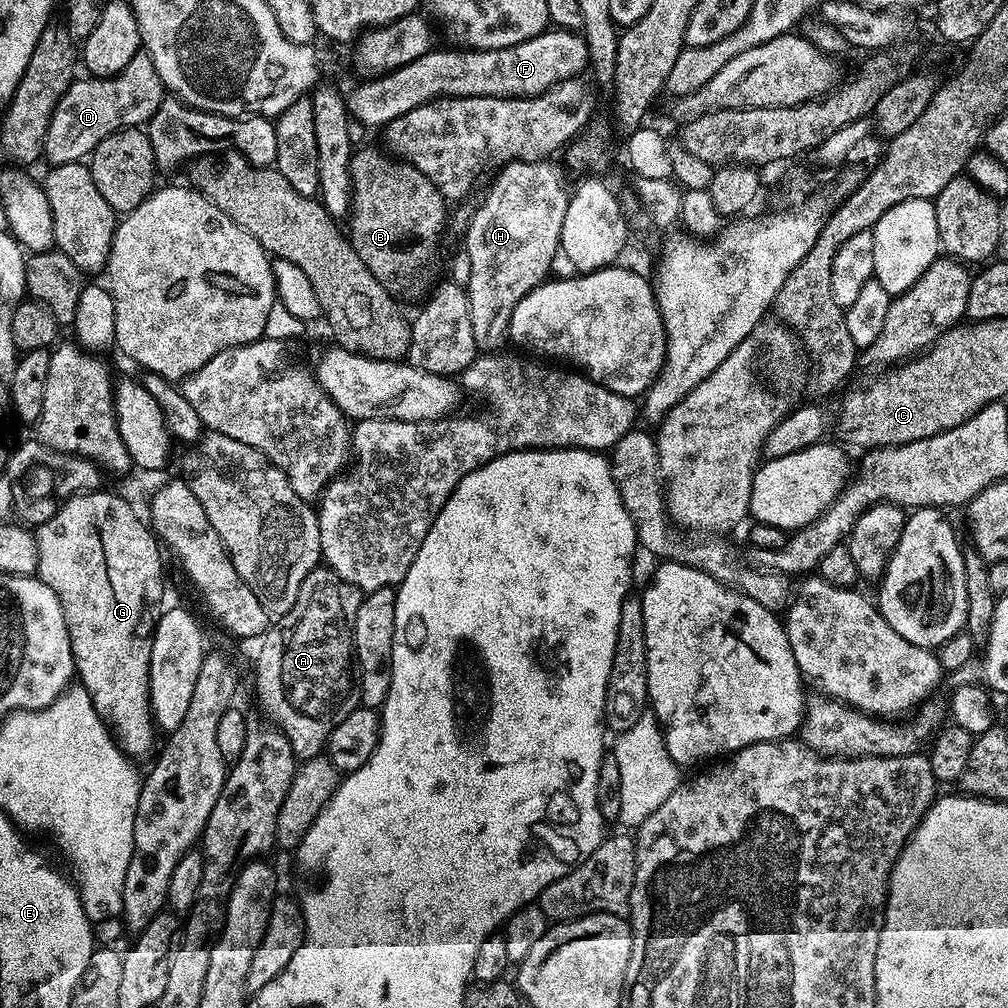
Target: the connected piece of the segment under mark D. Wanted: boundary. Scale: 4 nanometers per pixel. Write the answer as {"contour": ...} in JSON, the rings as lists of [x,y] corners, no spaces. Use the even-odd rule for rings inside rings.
{"contour":[[[141,50],[126,62],[126,66],[115,76],[103,78],[87,78],[88,80],[73,79],[72,85],[66,90],[66,94],[58,102],[54,110],[54,118],[50,118],[50,130],[46,130],[46,142],[44,143],[45,161],[49,165],[75,164],[91,157],[92,151],[110,134],[121,132],[123,128],[139,128],[147,125],[152,115],[158,110],[158,106],[166,98],[164,83],[158,78],[158,70],[154,70],[154,62],[148,57],[147,52]]]}

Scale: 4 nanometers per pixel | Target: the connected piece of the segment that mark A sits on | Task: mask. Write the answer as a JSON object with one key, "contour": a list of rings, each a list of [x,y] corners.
{"contour":[[[318,566],[308,575],[306,582],[302,582],[302,586],[298,590],[298,598],[296,599],[295,606],[285,616],[279,617],[259,641],[259,644],[261,644],[260,653],[256,656],[256,690],[260,694],[260,700],[266,708],[264,710],[267,712],[267,715],[275,723],[283,727],[297,761],[313,760],[315,756],[321,755],[325,751],[328,736],[334,730],[334,726],[338,726],[338,722],[342,722],[342,718],[346,718],[346,714],[350,714],[354,709],[361,707],[358,676],[354,671],[354,649],[352,647],[354,618],[358,614],[358,606],[360,605],[361,599],[362,593],[360,589],[355,588],[353,584],[347,584],[345,580],[337,580],[335,572],[329,570],[327,567]]]}

